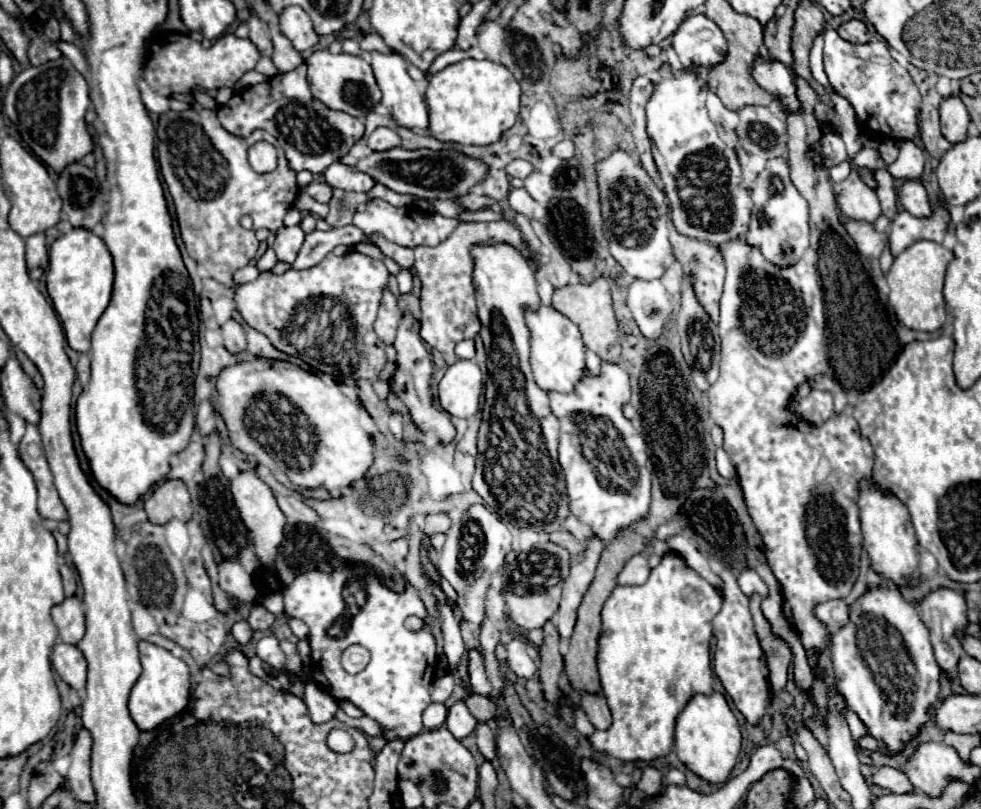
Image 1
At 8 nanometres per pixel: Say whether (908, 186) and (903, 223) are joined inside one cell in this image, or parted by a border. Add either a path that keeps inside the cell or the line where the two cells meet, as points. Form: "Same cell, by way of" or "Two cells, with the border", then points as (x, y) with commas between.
Two cells, with the border (900, 208), (902, 210), (907, 210), (909, 213), (911, 213), (911, 215), (914, 215), (915, 217), (928, 217), (929, 215), (931, 215), (932, 206)

